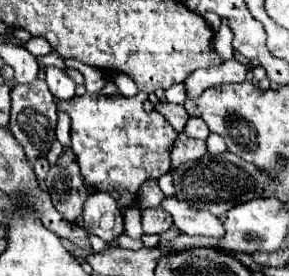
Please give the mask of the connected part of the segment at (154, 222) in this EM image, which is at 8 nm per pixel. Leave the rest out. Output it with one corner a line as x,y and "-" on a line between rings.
162,207
142,211
142,229
144,229
144,233
158,235
158,233
168,231
170,227
172,227
172,217

